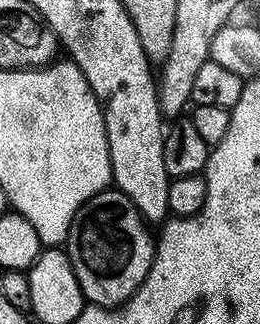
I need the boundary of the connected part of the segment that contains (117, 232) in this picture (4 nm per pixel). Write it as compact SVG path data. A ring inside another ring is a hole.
M109 186L103 192L94 194L78 209L72 219L68 231L66 251L70 258L70 266L74 266L74 274L78 278L78 286L82 290L85 301L98 308L119 308L128 303L133 294L140 288L140 283L146 278L152 260L156 256L154 236L148 233L149 225L141 216L138 206L126 198L126 194L115 186Z

